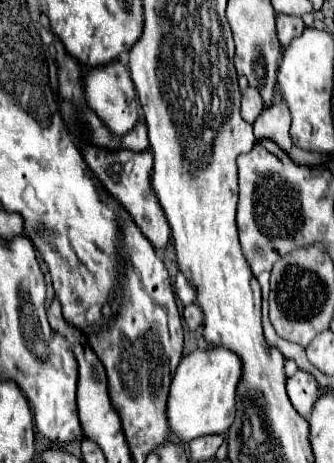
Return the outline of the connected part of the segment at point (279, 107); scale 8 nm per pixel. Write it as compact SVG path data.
M281 101L269 109L265 109L263 117L255 121L255 137L257 141L271 139L277 143L285 153L291 151L291 137L289 137L289 127L291 127L291 115L287 111L287 105Z

